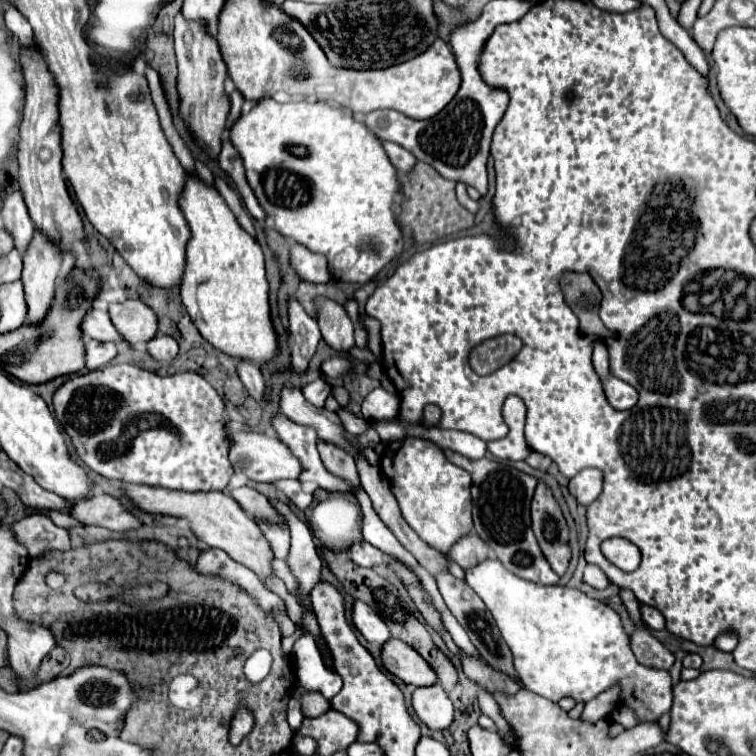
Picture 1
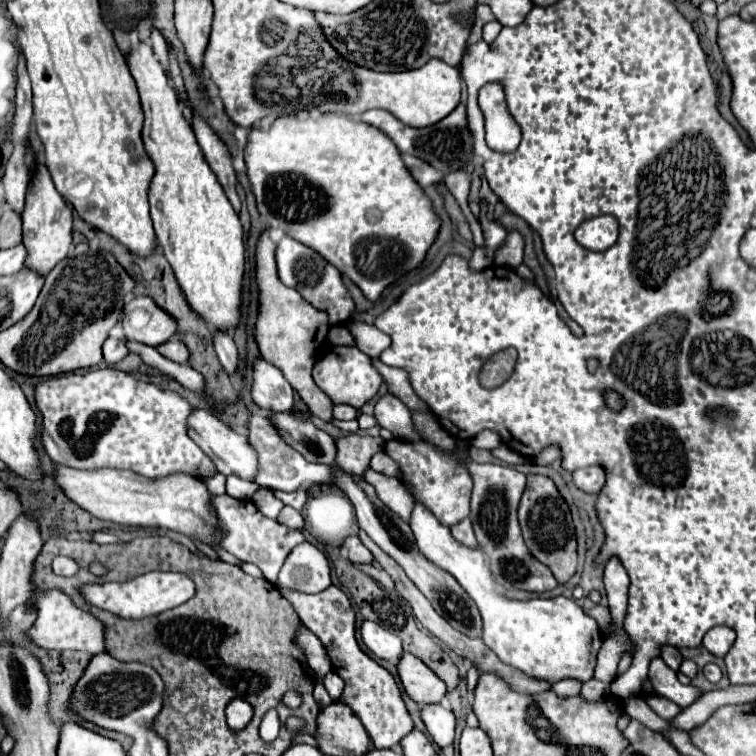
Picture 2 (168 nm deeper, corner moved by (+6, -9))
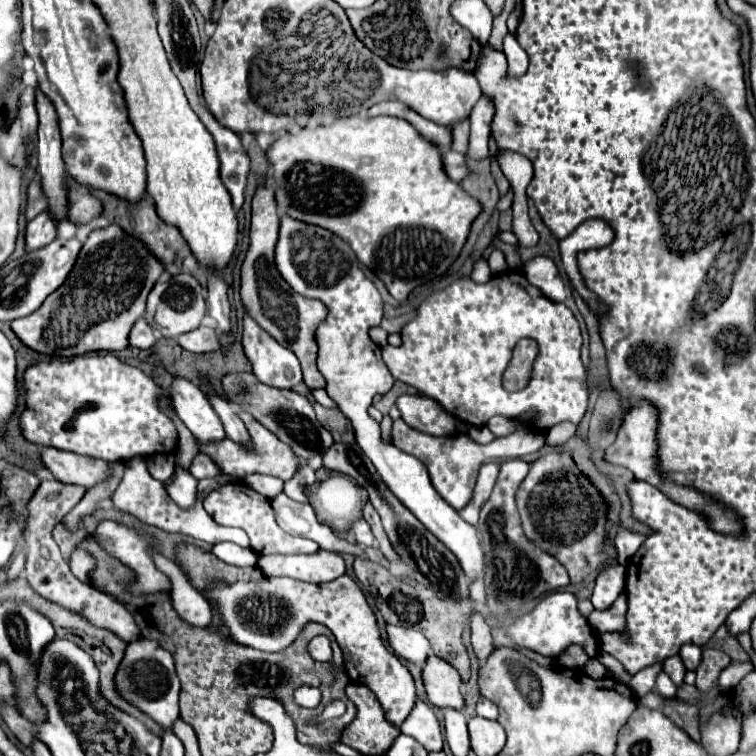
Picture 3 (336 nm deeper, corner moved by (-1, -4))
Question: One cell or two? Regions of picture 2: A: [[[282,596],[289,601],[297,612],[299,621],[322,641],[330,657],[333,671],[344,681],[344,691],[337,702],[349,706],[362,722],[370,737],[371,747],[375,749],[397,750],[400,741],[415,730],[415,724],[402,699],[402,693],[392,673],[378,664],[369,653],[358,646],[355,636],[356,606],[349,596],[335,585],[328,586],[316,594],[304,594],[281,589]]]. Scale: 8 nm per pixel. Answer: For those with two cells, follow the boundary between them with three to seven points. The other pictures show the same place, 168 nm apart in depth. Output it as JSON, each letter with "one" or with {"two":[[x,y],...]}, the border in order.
{"A":"one"}

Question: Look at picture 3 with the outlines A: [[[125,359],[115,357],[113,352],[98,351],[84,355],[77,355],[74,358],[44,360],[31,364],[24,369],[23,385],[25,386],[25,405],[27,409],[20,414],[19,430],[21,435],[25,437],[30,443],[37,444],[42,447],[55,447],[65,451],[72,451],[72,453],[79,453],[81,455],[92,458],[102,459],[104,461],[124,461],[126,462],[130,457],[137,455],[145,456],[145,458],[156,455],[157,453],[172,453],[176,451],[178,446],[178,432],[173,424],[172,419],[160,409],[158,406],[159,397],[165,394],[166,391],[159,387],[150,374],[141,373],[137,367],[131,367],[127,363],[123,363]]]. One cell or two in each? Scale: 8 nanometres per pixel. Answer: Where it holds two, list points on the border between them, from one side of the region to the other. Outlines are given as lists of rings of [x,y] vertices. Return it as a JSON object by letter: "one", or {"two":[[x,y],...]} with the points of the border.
{"A":"one"}

